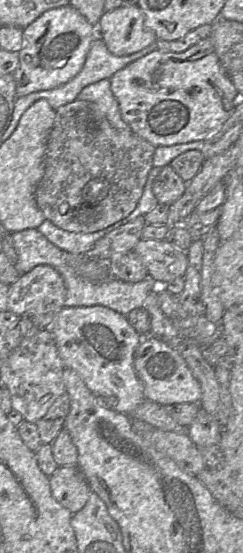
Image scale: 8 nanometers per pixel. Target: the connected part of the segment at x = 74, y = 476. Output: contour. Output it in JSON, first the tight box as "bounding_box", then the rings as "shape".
{"bounding_box":[49,465,92,514],"shape":[[[77,465],[59,466],[49,480],[55,500],[72,514],[77,513],[85,506],[92,492]]]}

